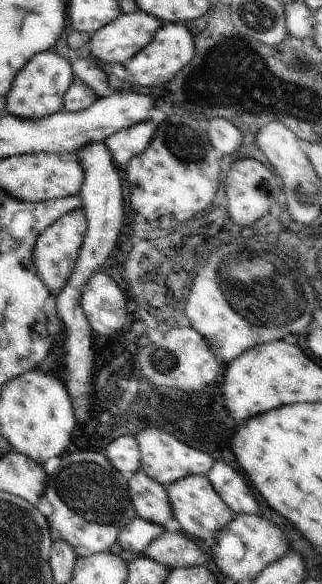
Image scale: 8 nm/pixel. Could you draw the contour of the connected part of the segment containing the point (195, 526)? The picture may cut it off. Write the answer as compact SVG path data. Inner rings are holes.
M187 475L185 478L175 480L166 487L173 517L181 525L182 531L201 540L215 540L217 533L227 526L236 514L219 498L207 475Z

